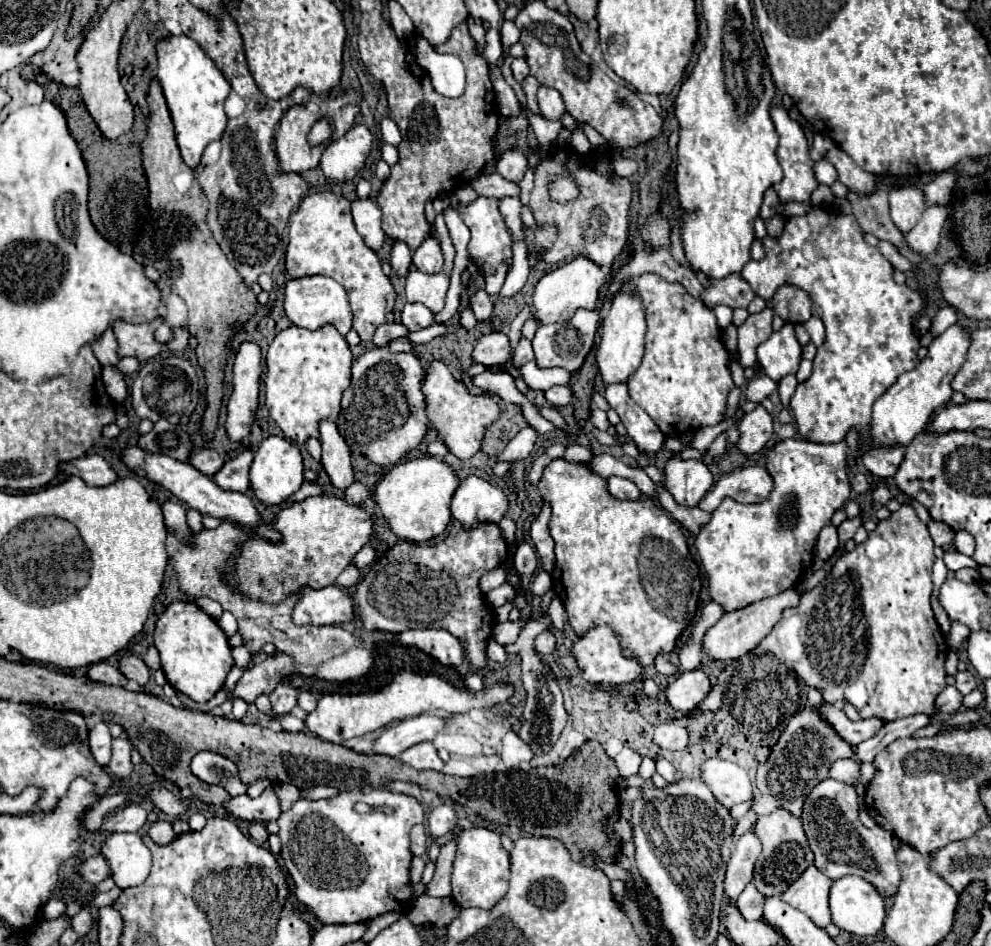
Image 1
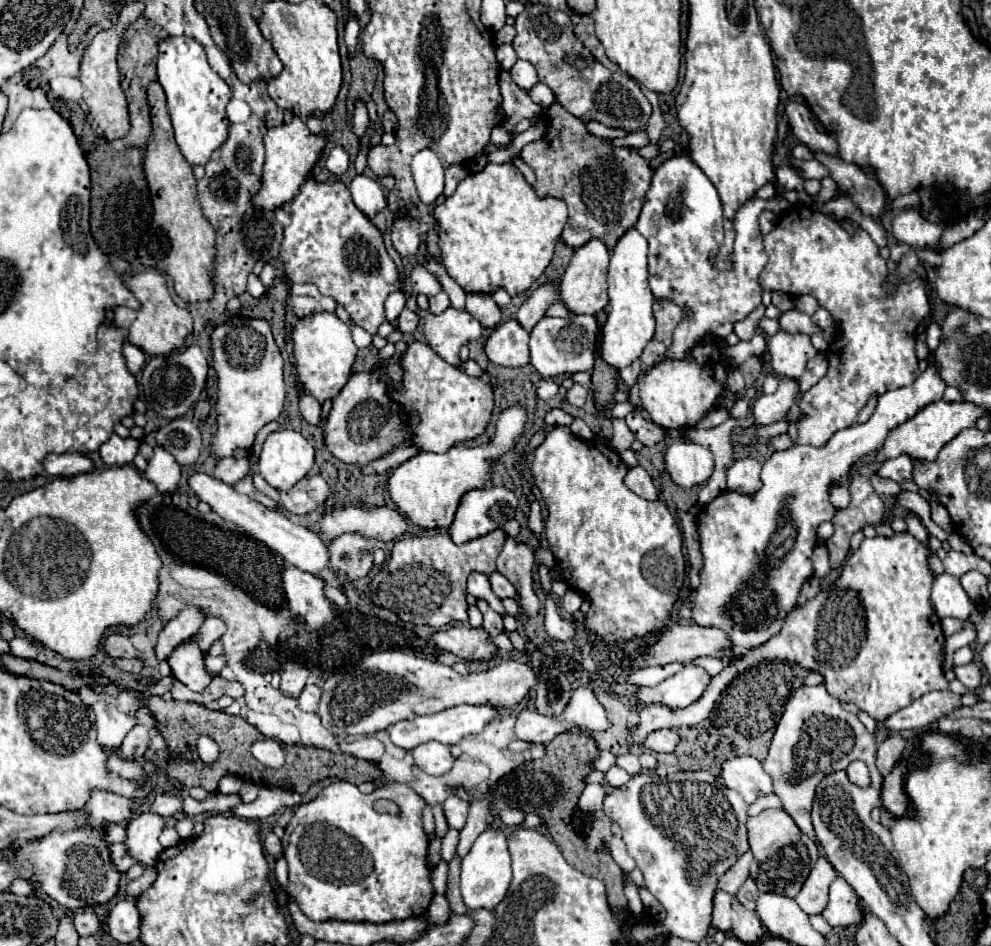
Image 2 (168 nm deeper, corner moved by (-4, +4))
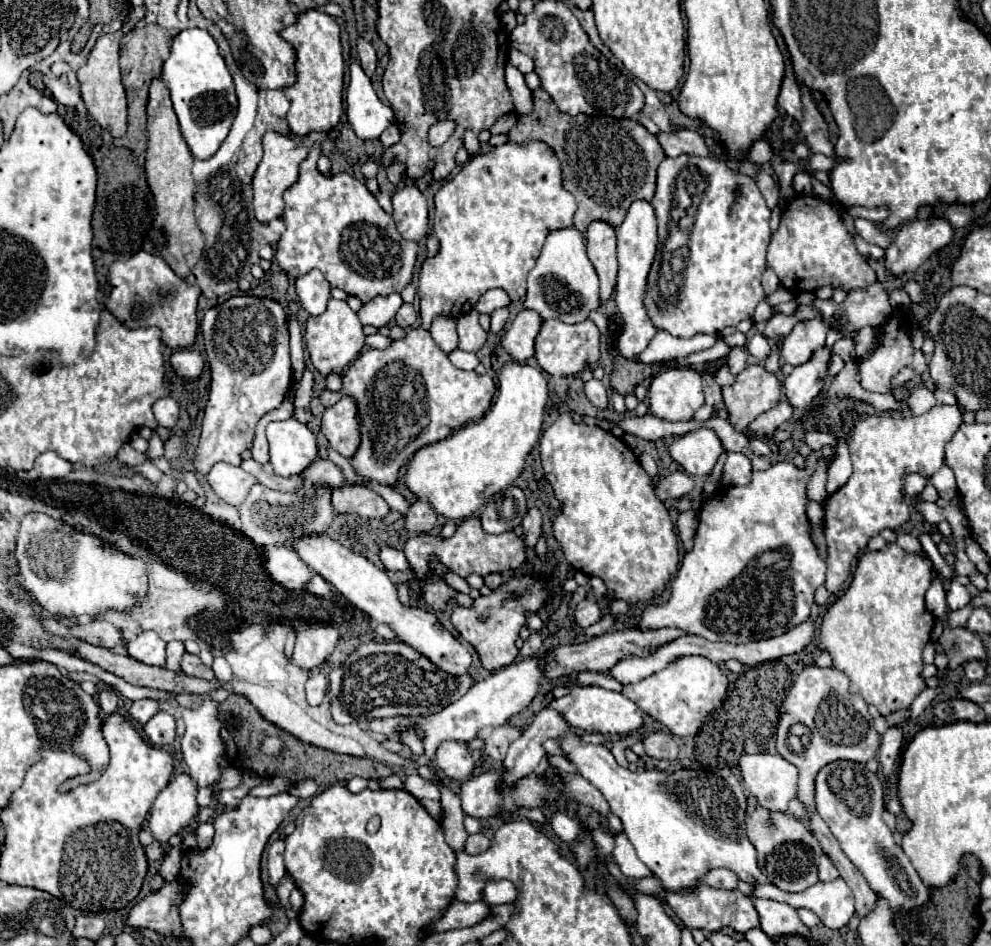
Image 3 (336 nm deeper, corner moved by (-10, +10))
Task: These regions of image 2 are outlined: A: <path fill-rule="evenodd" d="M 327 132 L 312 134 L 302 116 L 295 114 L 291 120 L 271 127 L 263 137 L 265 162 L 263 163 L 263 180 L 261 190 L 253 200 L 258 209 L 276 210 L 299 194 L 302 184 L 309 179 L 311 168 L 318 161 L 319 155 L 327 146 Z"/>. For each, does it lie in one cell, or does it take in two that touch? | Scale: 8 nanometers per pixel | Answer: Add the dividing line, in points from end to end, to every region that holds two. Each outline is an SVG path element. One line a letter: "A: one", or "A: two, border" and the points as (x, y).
A: one

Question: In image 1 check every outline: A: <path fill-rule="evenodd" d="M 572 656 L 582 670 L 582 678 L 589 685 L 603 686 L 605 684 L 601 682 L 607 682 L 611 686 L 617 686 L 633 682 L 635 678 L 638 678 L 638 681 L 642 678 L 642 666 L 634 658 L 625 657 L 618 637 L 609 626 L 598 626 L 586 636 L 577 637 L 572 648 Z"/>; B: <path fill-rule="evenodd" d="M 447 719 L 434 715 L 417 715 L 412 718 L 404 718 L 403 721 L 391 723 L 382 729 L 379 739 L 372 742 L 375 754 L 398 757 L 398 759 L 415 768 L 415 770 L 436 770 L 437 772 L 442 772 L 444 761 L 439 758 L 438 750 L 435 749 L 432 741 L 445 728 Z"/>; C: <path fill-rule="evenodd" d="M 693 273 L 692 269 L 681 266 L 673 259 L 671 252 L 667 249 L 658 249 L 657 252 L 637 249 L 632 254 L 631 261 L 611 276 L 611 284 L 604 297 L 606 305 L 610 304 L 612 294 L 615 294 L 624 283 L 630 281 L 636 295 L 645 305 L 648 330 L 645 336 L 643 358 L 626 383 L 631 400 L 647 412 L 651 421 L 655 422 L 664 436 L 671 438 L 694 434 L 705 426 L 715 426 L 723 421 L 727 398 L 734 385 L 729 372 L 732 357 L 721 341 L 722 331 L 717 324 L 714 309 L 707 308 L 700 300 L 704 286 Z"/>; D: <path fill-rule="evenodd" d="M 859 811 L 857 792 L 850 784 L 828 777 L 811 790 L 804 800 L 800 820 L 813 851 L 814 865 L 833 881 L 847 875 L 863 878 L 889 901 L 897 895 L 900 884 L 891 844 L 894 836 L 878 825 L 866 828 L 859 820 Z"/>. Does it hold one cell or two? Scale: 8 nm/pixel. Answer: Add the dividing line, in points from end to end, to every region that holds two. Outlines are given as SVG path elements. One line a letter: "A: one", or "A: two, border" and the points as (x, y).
A: one
B: two, border (431, 742), (420, 741), (407, 747), (397, 756)
C: two, border (629, 280), (641, 273), (658, 273), (668, 281), (680, 283), (693, 296), (699, 299)
D: one

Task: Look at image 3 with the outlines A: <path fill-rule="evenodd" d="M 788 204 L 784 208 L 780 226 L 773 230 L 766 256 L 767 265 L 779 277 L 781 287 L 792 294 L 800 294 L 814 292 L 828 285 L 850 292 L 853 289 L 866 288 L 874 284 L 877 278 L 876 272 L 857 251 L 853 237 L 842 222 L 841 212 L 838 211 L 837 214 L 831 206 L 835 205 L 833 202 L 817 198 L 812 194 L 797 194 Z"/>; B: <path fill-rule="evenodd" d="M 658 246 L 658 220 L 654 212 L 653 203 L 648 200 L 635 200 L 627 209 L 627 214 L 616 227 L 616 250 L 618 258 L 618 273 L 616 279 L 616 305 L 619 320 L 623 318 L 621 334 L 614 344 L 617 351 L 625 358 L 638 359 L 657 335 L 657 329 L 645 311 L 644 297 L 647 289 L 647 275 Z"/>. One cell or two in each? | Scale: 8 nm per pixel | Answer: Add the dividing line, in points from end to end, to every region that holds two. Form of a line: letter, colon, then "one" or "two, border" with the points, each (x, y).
A: one
B: one

